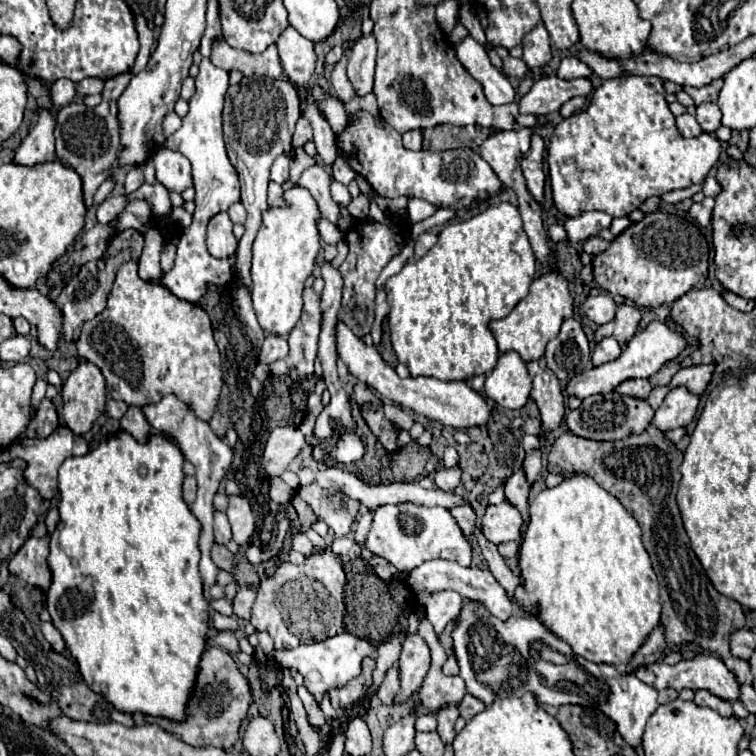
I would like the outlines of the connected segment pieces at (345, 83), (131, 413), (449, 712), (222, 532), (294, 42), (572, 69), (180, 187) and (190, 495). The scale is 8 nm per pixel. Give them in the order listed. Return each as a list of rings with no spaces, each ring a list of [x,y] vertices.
[[[344,54],[341,60],[335,65],[331,75],[331,82],[335,89],[338,98],[343,103],[348,103],[353,97],[356,96],[352,85],[347,77],[347,56]]]
[[[130,407],[126,411],[126,415],[120,419],[120,427],[126,433],[130,433],[136,441],[140,441],[140,443],[148,443],[150,441],[152,429],[150,429],[150,425],[148,425],[142,409],[138,409],[138,407]]]
[[[446,705],[436,713],[438,719],[438,733],[442,737],[444,743],[452,743],[454,741],[454,721],[458,719],[458,707],[456,705]]]
[[[214,511],[214,537],[216,537],[216,543],[220,543],[220,545],[226,545],[232,537],[228,517],[222,511]]]
[[[290,25],[280,39],[276,41],[280,61],[284,67],[284,73],[288,79],[298,87],[304,89],[314,73],[316,67],[316,53],[314,53],[314,43],[308,43],[296,29]]]
[[[566,57],[560,67],[558,67],[558,77],[560,79],[576,79],[576,77],[590,77],[592,71],[586,63],[580,63],[576,57]]]
[[[160,147],[160,151],[152,155],[152,163],[156,167],[156,179],[168,191],[182,193],[184,189],[192,187],[190,161],[182,153],[172,151],[168,147]]]
[[[186,477],[186,479],[184,479],[182,497],[184,497],[184,501],[186,501],[188,505],[194,503],[194,499],[196,499],[196,479],[194,479],[194,477]]]

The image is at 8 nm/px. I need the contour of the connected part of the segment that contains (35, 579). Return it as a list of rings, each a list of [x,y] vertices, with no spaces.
[[[50,535],[30,537],[30,541],[10,559],[8,571],[46,591],[52,579],[46,563],[48,553],[50,553]]]

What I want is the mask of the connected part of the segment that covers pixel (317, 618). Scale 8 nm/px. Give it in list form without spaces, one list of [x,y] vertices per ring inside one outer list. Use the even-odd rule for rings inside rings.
[[[330,547],[310,553],[302,565],[292,565],[290,561],[286,561],[286,563],[278,565],[278,569],[272,577],[261,581],[254,607],[252,607],[252,625],[258,631],[270,633],[270,637],[274,639],[274,649],[296,649],[302,643],[316,643],[316,641],[334,637],[338,633],[338,629],[342,629],[344,583],[346,583],[346,575],[344,575],[342,563],[332,553]]]

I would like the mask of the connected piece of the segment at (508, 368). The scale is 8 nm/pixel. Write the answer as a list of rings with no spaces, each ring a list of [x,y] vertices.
[[[514,351],[500,355],[498,365],[486,375],[484,395],[486,395],[488,399],[492,399],[496,405],[514,411],[514,409],[522,409],[522,407],[526,405],[526,401],[528,401],[528,397],[530,397],[530,391],[532,391],[532,379],[530,379],[530,375],[528,375],[528,371],[526,371],[526,365],[524,365],[524,361],[520,359],[520,355],[514,353]]]

